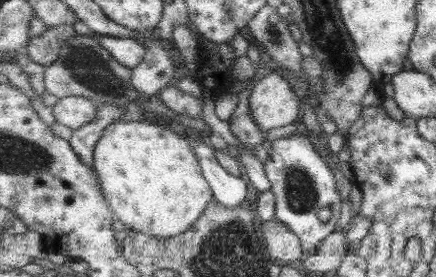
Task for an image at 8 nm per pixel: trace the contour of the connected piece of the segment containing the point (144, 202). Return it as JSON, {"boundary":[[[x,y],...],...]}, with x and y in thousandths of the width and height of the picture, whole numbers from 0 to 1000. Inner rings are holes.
{"boundary":[[[328,422],[317,437],[261,440],[239,469],[234,498],[220,520],[216,606],[252,751],[296,838],[321,834],[326,845],[372,859],[424,845],[493,722],[489,682],[466,632],[450,538],[422,480],[372,444],[330,433]]]}

